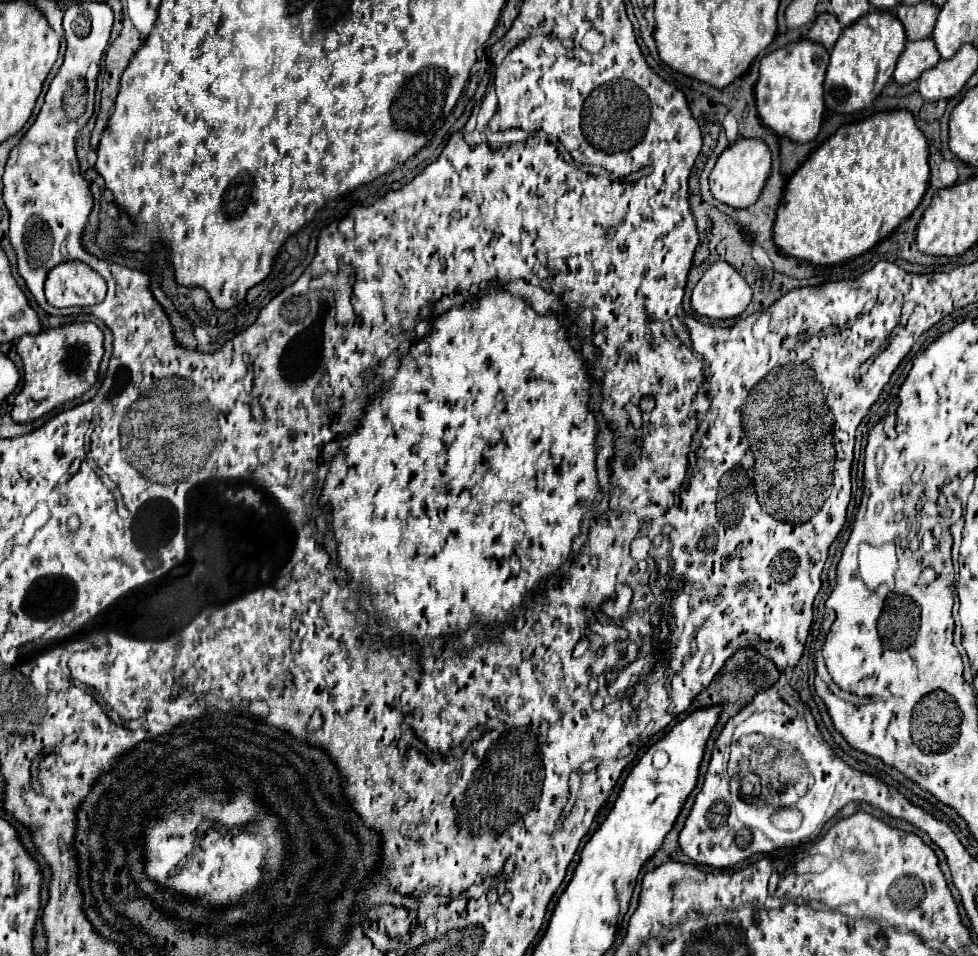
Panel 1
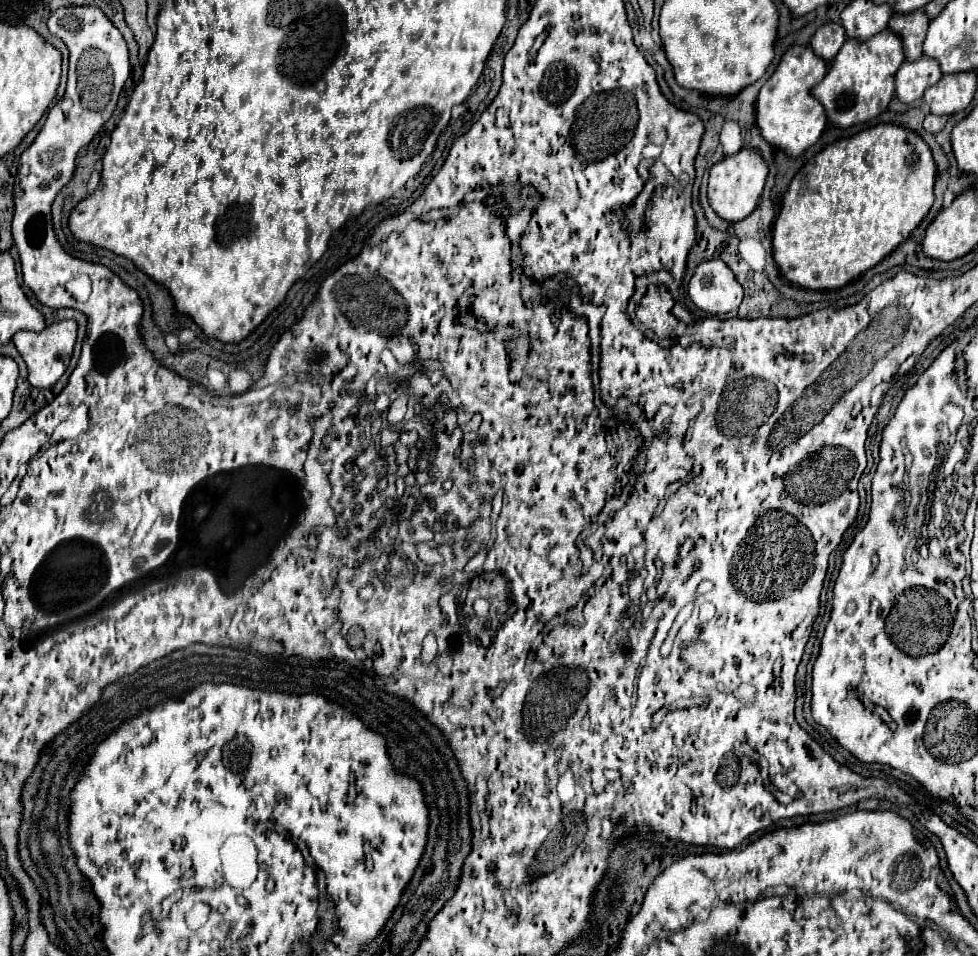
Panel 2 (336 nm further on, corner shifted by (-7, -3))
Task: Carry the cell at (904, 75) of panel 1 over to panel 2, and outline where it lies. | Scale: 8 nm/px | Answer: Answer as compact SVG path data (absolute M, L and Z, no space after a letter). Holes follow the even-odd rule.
M921 57L917 61L905 61L895 75L895 93L903 103L919 99L927 87L935 85L943 77L935 59Z

